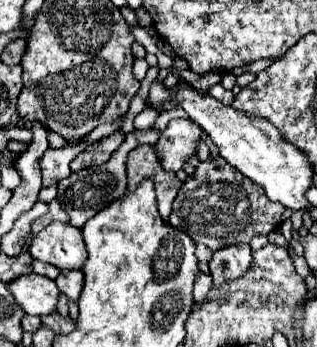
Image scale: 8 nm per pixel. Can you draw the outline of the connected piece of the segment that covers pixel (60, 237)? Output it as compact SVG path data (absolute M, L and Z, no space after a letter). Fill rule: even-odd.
M54 222L48 224L42 232L38 232L30 244L28 252L34 260L52 264L56 268L82 268L86 260L86 246L82 240L82 232L72 224Z

